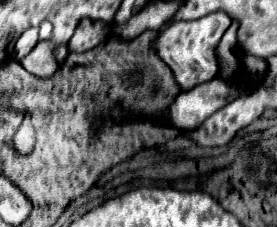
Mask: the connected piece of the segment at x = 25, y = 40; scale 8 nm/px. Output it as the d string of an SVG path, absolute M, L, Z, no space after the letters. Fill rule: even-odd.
M28 28L16 42L16 60L20 62L24 56L28 56L36 44L38 44L38 28Z

